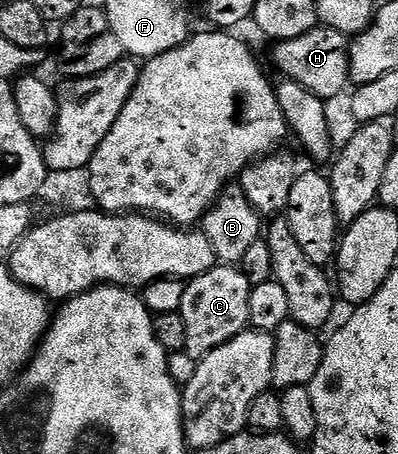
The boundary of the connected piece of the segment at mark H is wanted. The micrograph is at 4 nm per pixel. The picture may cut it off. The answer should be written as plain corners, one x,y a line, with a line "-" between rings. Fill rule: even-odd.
319,25
311,33
303,33
303,37
277,43
274,46
273,63
282,71
280,74
284,78
303,85
303,89
311,89
311,93
315,93
320,99
332,101
344,87
350,86
350,42
350,36

